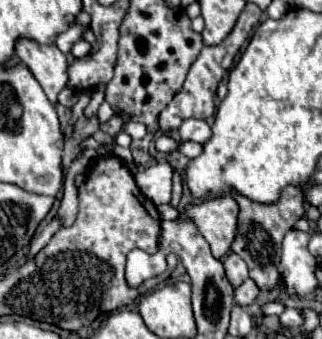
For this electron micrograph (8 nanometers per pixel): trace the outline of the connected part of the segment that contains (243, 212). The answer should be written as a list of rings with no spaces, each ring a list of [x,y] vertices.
[[[288,186],[276,204],[258,204],[236,192],[232,192],[232,196],[240,206],[238,236],[232,244],[232,252],[236,252],[248,264],[250,278],[256,282],[260,292],[268,294],[274,288],[282,286],[282,276],[278,274],[278,262],[280,262],[280,254],[282,254],[280,244],[282,244],[282,238],[286,236],[286,232],[290,232],[294,228],[294,222],[304,216],[302,188]]]

